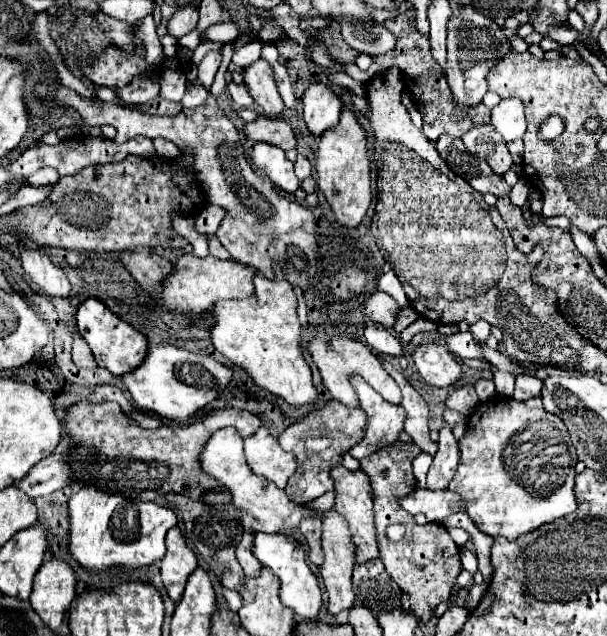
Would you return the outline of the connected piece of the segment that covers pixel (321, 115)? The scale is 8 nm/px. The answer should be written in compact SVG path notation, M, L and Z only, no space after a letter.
M311 83L303 95L303 117L313 135L339 123L343 101L327 83Z

